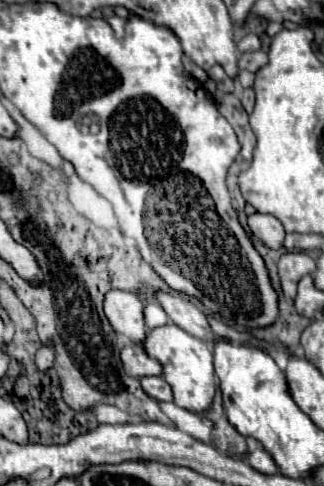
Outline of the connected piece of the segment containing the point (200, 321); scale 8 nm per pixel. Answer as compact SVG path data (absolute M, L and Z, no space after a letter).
M157 293L155 297L161 303L161 307L165 309L165 313L169 315L169 319L173 319L173 323L177 327L181 327L189 335L205 341L207 345L215 343L217 335L209 327L205 313L199 311L195 305L191 305L191 301L187 301L183 297L173 297L169 293Z

